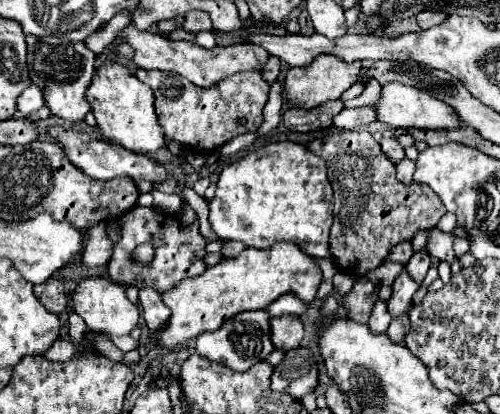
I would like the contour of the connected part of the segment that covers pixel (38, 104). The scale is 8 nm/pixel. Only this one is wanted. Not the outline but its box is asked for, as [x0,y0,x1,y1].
[18,84,44,114]

